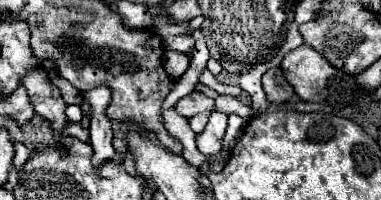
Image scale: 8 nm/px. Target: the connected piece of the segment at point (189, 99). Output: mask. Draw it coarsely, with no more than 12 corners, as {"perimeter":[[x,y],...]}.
{"perimeter":[[194,90],[175,110],[183,117],[211,110],[214,100]]}

